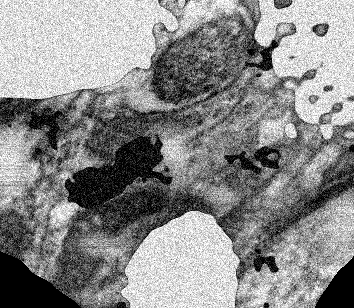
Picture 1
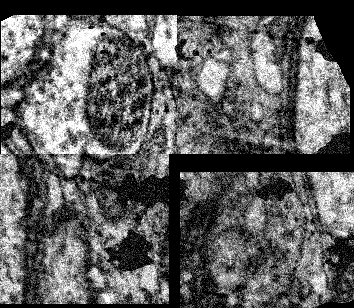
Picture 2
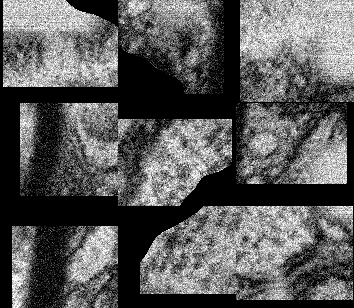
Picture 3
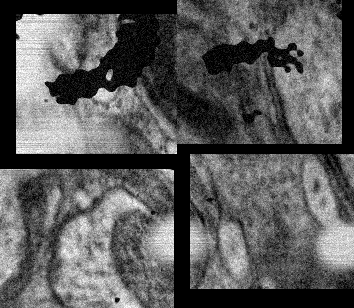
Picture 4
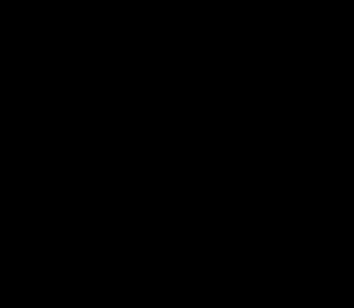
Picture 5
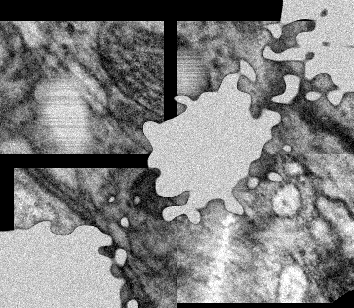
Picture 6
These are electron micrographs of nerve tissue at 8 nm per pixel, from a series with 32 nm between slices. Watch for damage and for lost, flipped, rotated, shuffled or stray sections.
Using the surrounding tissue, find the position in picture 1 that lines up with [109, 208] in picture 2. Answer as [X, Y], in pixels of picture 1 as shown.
[94, 140]

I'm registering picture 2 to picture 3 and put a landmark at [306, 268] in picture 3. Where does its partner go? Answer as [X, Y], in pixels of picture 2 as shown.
[20, 140]

